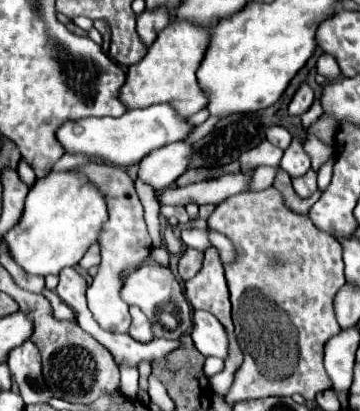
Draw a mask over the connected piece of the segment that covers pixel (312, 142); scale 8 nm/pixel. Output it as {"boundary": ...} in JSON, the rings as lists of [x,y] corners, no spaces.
{"boundary":[[[308,136],[306,138],[306,152],[310,154],[312,158],[312,168],[318,170],[332,154],[332,148],[330,146],[324,146],[316,136]]]}

